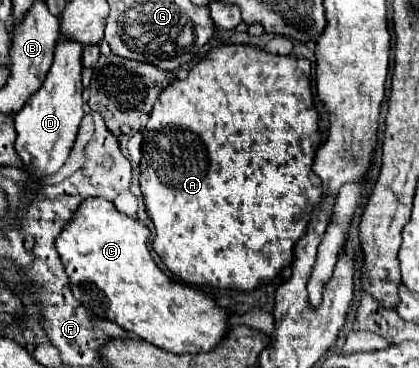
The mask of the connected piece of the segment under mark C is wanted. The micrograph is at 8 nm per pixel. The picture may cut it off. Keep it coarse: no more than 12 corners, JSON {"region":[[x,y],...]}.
{"region":[[85,200],[55,242],[73,296],[167,352],[227,310],[165,276],[145,224]]}

